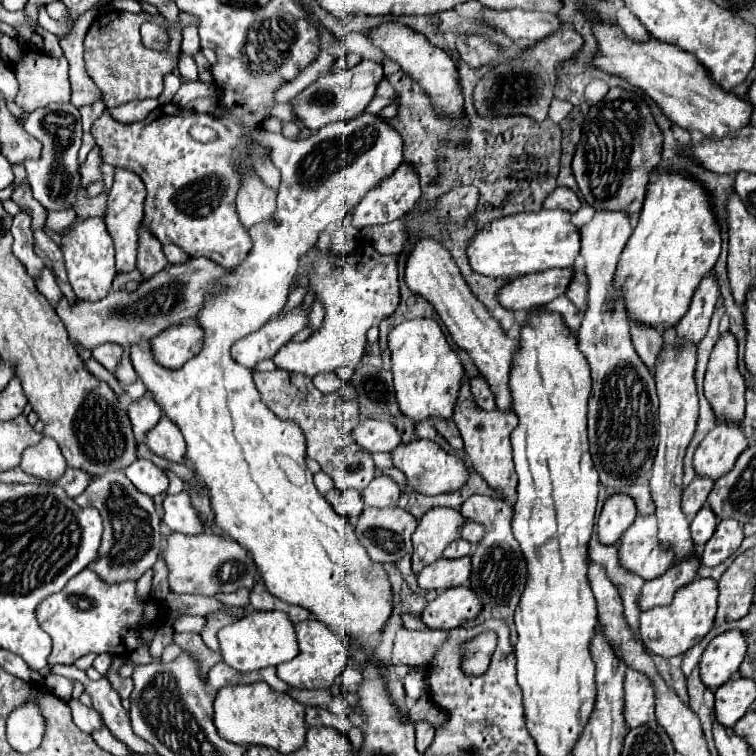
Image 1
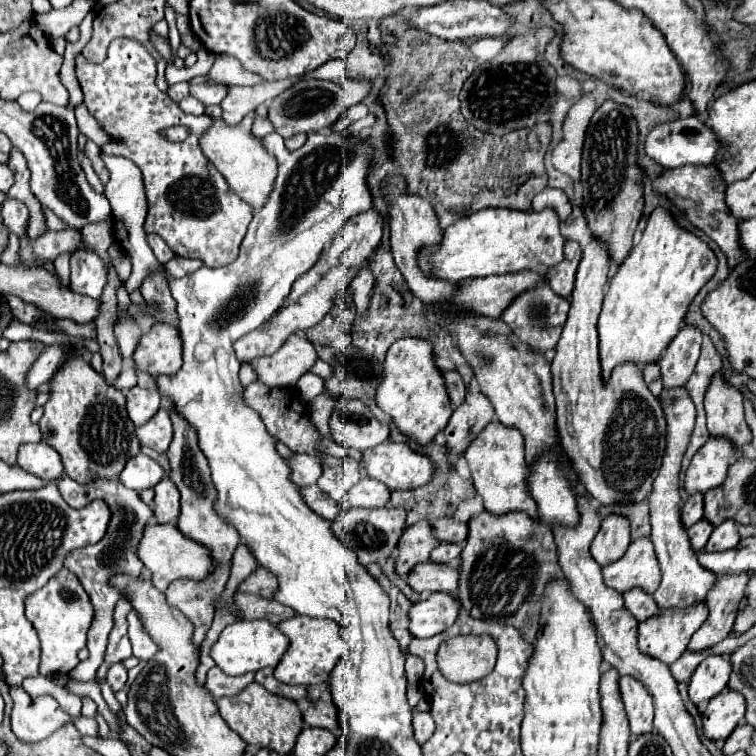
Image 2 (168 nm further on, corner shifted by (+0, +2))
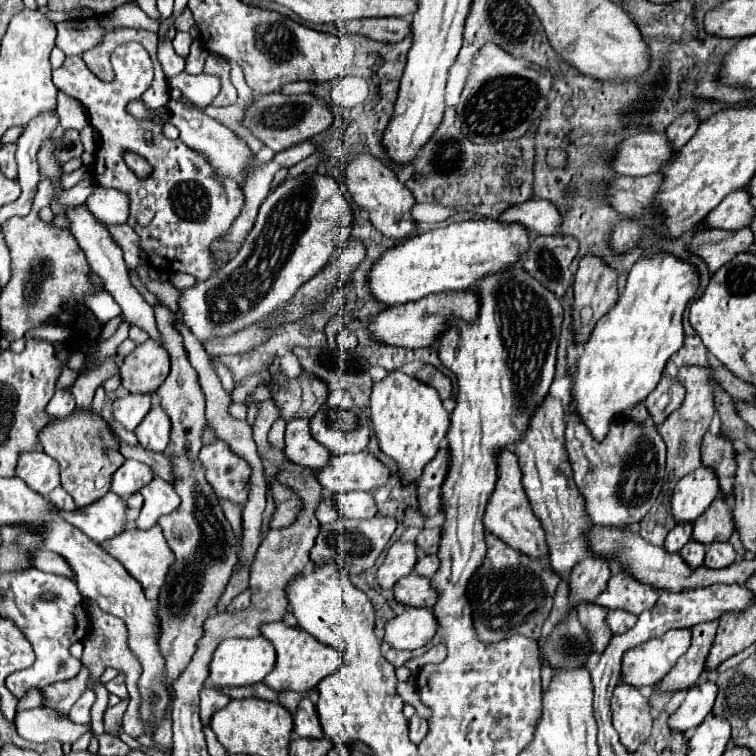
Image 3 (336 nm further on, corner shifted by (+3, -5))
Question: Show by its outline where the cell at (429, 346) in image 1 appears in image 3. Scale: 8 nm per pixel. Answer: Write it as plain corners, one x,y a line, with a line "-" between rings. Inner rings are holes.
391,371
383,381
373,385
369,409
381,451
397,461
403,481
419,479
423,467
441,447
451,423
451,415
443,409
435,389
403,371

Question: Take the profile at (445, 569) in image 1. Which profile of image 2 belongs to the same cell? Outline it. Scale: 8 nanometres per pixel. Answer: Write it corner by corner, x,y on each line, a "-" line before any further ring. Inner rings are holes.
418,564
406,576
406,584
414,592
456,592
458,588
458,570
444,564

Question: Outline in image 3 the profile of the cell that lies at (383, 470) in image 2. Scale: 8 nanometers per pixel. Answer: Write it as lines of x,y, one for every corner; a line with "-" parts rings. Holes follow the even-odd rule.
369,451
351,455
331,455
329,463
319,471
317,481
329,493
343,491
375,491
389,481
389,467

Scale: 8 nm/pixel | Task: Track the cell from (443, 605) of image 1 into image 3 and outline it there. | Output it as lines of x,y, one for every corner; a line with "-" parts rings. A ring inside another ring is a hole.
429,607
409,609
409,611
397,615
395,619
391,619
385,625
385,641
389,641
395,649
417,649
417,647
423,647
433,639
435,633
437,633
437,619
433,617
433,609
429,609

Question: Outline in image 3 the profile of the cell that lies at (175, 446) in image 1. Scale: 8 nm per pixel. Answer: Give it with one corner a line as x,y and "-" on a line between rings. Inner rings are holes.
153,407
151,413
147,413
147,417
139,423
139,429
135,429
135,435
143,449
163,453
169,445
169,431
171,421
167,413
161,407

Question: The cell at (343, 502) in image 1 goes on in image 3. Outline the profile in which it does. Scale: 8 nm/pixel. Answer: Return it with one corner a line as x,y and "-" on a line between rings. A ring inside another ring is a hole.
275,481
271,485
271,493
273,493
275,503
277,503
277,511
273,515
271,527
279,529
279,527
293,525
295,517
299,515
299,509
303,509
301,497
293,489
289,489
289,487
281,485
281,483
275,483

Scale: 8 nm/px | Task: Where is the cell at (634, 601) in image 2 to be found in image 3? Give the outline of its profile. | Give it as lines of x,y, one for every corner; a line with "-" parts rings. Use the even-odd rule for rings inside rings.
611,611
607,615
607,623
611,625
613,633
625,633
627,629
631,629
637,623
637,615
627,613
627,611

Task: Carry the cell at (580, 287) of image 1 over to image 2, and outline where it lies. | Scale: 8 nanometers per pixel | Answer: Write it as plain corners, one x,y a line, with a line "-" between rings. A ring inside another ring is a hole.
568,240
564,246
564,260
558,266
550,266
544,272
544,278
548,286
562,298
568,298
574,290
574,280
576,280
576,268
580,264
582,252
578,242

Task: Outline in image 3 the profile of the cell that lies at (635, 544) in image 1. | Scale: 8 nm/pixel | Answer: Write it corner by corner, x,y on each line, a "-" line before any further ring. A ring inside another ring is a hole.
619,571
609,579
605,591
595,599
595,603
607,609
623,609
639,615
641,611
651,609
657,597
659,591
655,591
655,587
637,581
627,571

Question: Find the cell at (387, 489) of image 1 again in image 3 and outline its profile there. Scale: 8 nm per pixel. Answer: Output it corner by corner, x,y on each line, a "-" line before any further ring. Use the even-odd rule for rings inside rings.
349,491
335,497
335,507
339,517
347,519
369,519
377,515
377,505
371,493

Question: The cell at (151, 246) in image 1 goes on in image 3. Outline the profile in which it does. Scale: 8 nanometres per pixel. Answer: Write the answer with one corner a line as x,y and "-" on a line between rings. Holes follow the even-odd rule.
153,305
157,331
161,333
161,345
169,351
171,357
171,373
165,383
157,389
161,399
161,409
171,419
171,443
165,449
165,457
171,461
173,487
181,497
181,505
175,513
163,515
159,525
163,535
175,553
175,565
167,575
163,585
163,593
159,595
159,621
161,621
161,653
167,661
167,685
175,681
175,677
187,667
195,653
195,643
203,635
203,623
209,613
217,607
229,577
233,573
233,565
239,561
237,557
237,539
231,531
229,521
223,515
221,503
205,479
203,463
199,461
199,451
203,447
201,435
207,425
205,421
205,397
199,385
197,371
191,367
187,351
183,347
183,337
177,331
177,315
169,311
165,305

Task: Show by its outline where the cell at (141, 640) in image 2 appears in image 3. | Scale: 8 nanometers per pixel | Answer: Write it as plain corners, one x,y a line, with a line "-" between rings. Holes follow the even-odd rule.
87,601
89,603
89,617
91,617
91,629
87,631
87,637
83,639
83,645
85,645
85,651
83,651
83,663
89,665
91,669
91,681
89,681
89,687
93,683
93,679
97,679
101,675
101,667
117,667
119,671
125,673
125,683
127,683
127,689
129,689
129,695
131,695
131,705
129,705
129,711
125,713
125,733
131,735
131,737
139,737
143,735
143,725
139,721
139,691
137,691
137,679
141,675
141,665
139,661
135,659
135,655
129,651
127,647
127,627
123,625
123,621
119,621
117,617
111,617
107,613
103,613
97,603
93,601

